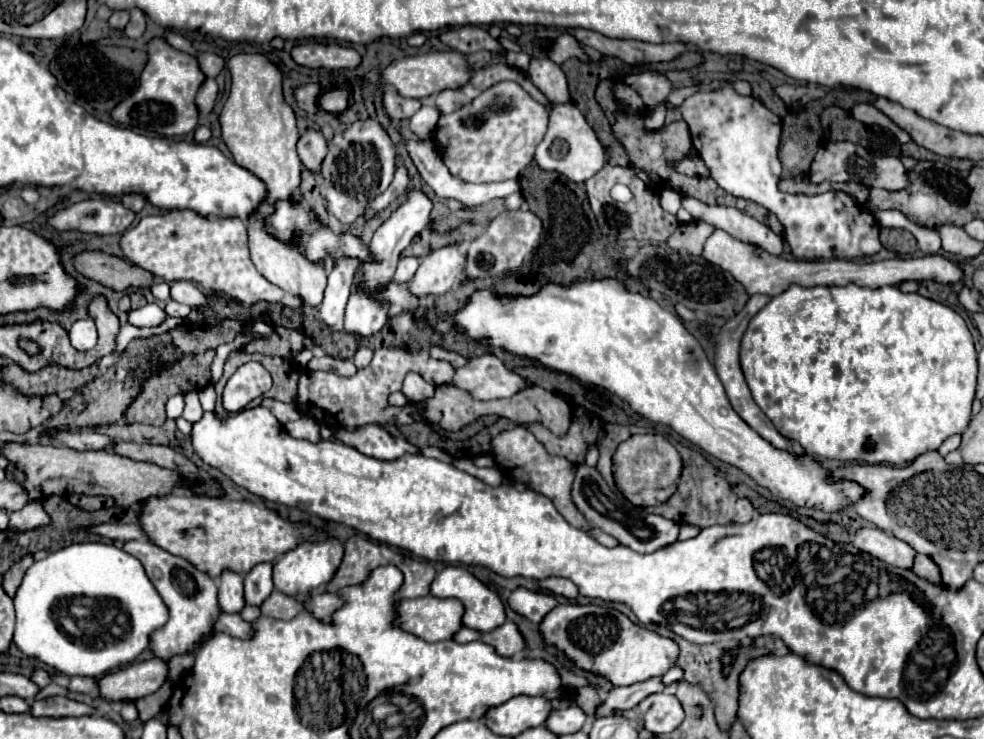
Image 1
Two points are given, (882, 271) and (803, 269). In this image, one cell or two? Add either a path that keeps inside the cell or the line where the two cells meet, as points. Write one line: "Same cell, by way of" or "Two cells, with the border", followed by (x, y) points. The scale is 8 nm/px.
Same cell, by way of (843, 267)

